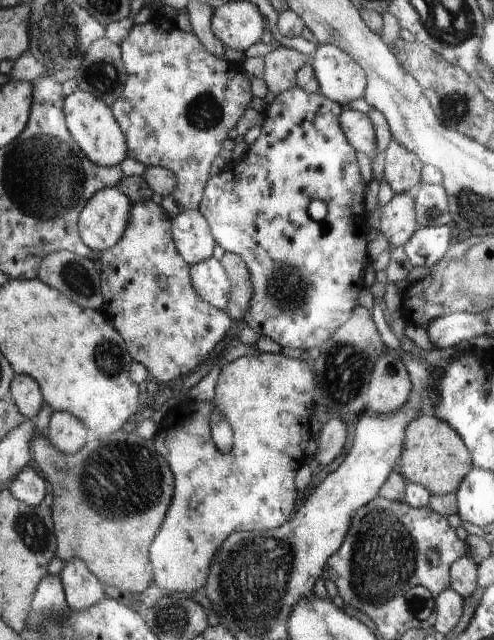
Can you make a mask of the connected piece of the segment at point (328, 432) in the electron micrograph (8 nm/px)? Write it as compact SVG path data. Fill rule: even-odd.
M332 418L330 422L324 424L318 438L318 458L319 464L326 466L344 450L346 444L346 426L342 424L340 418Z

